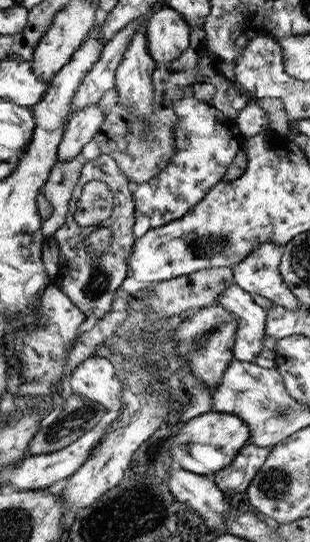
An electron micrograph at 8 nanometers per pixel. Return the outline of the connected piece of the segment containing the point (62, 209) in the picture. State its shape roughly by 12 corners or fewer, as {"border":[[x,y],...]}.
{"border":[[80,153],[58,160],[40,193],[54,208],[46,237],[64,225],[85,162]]}

